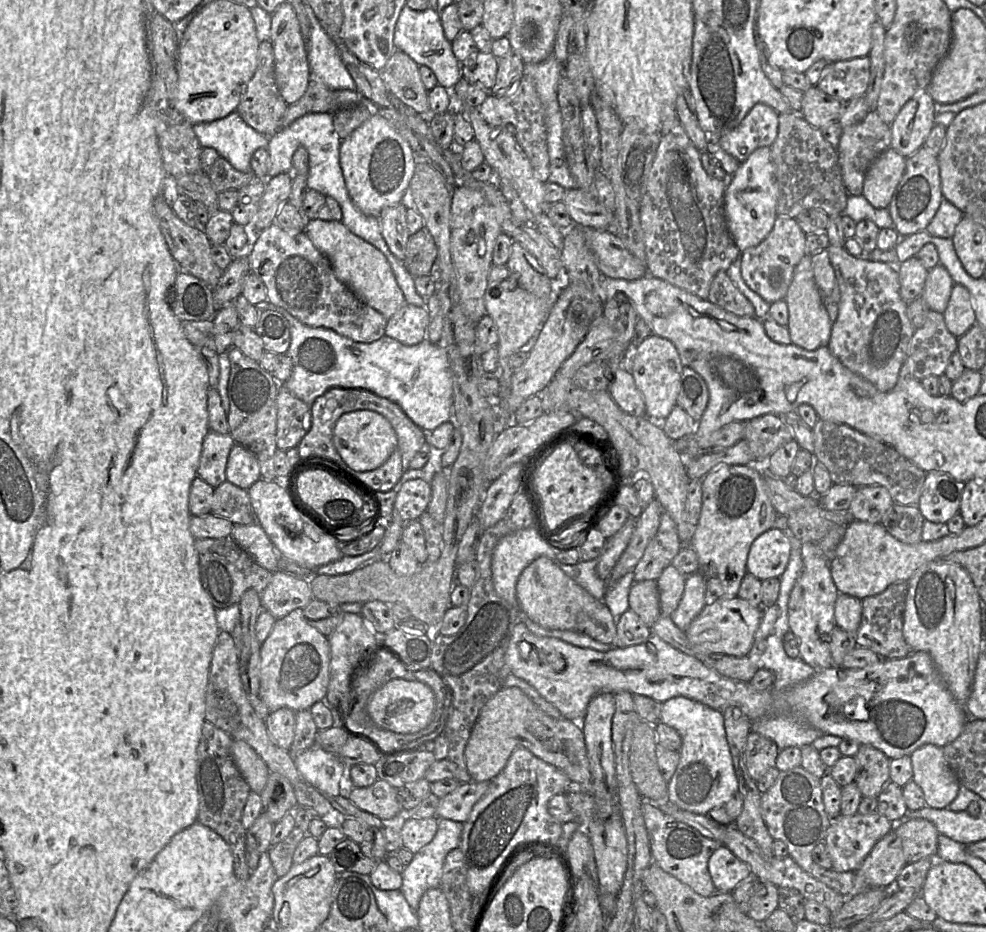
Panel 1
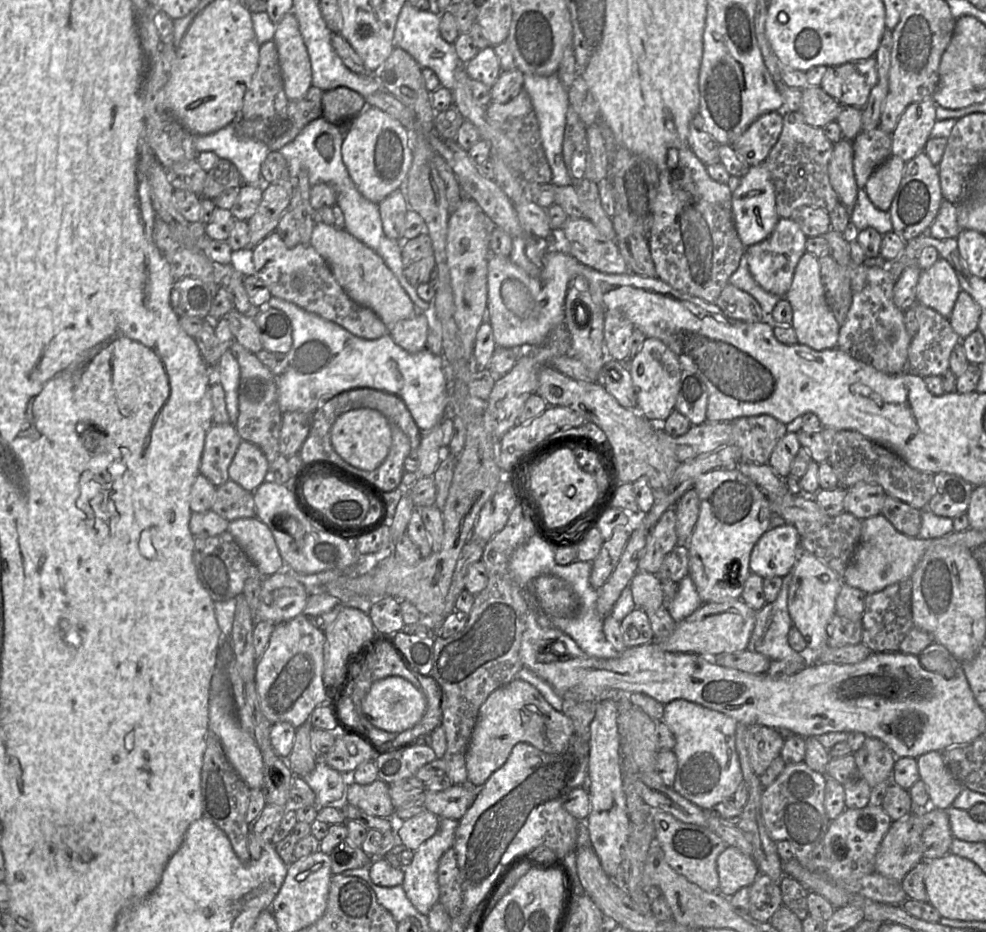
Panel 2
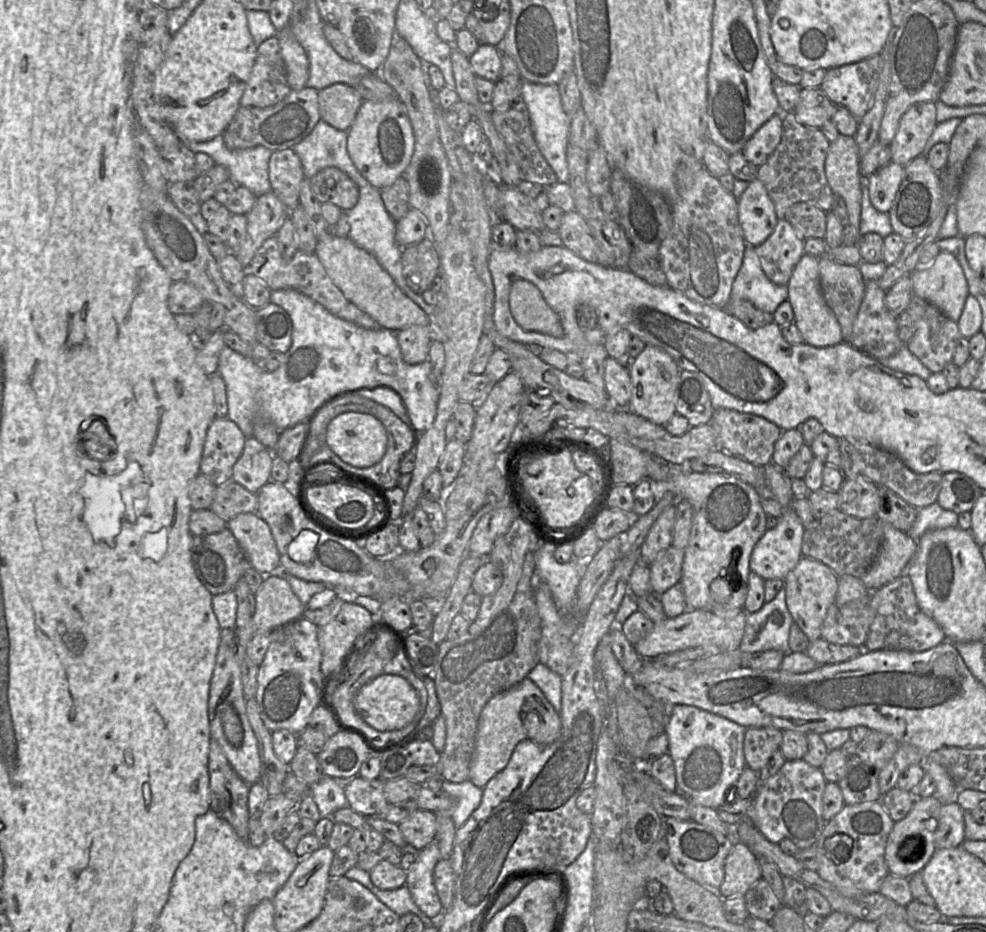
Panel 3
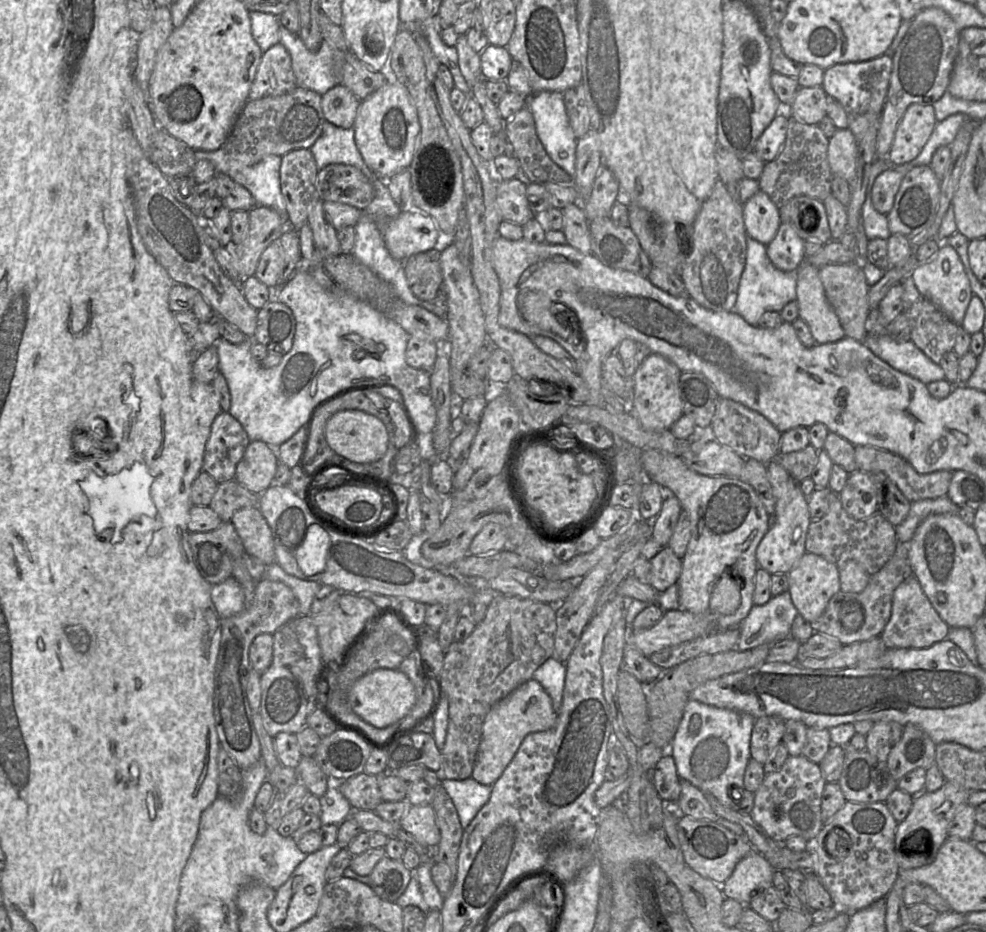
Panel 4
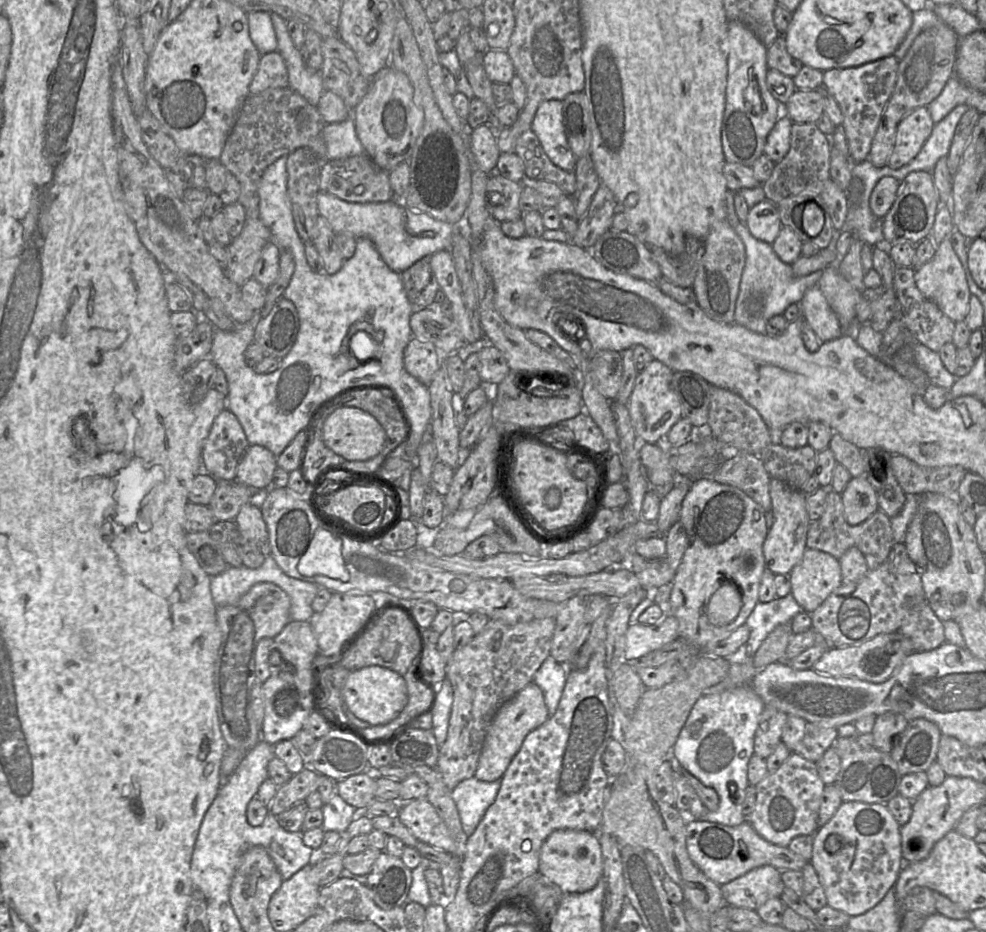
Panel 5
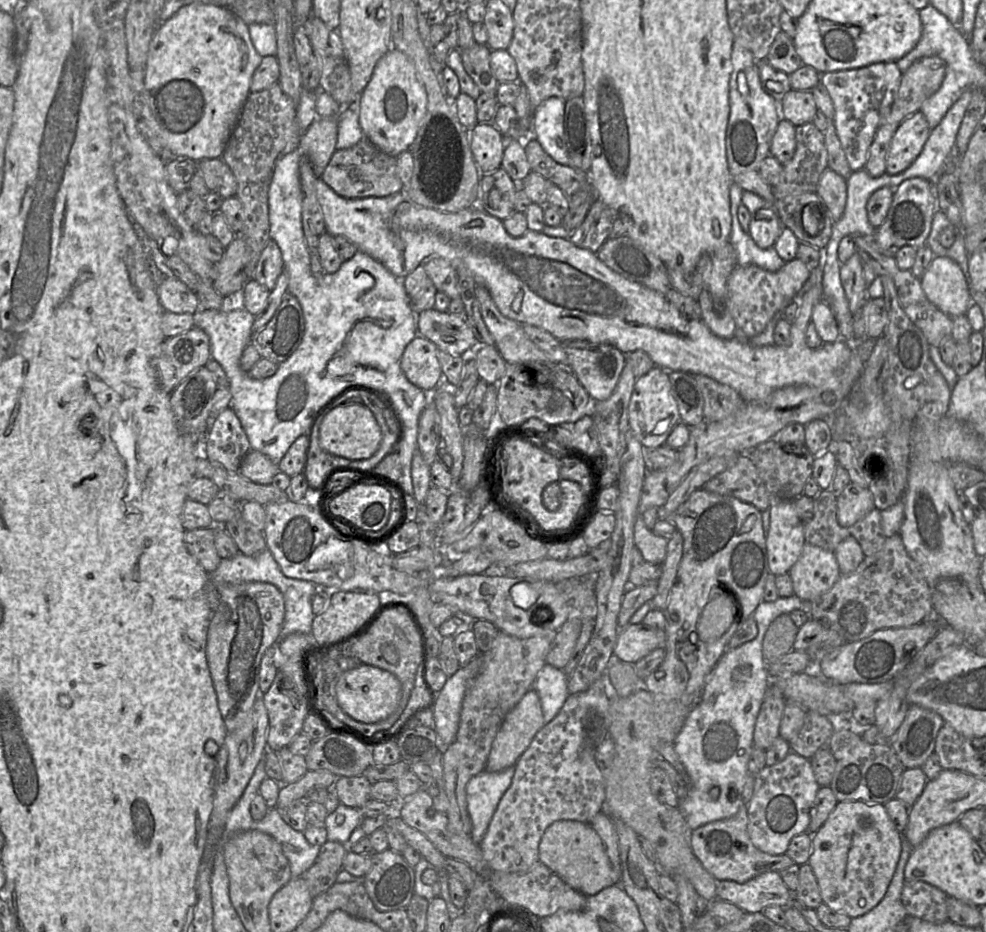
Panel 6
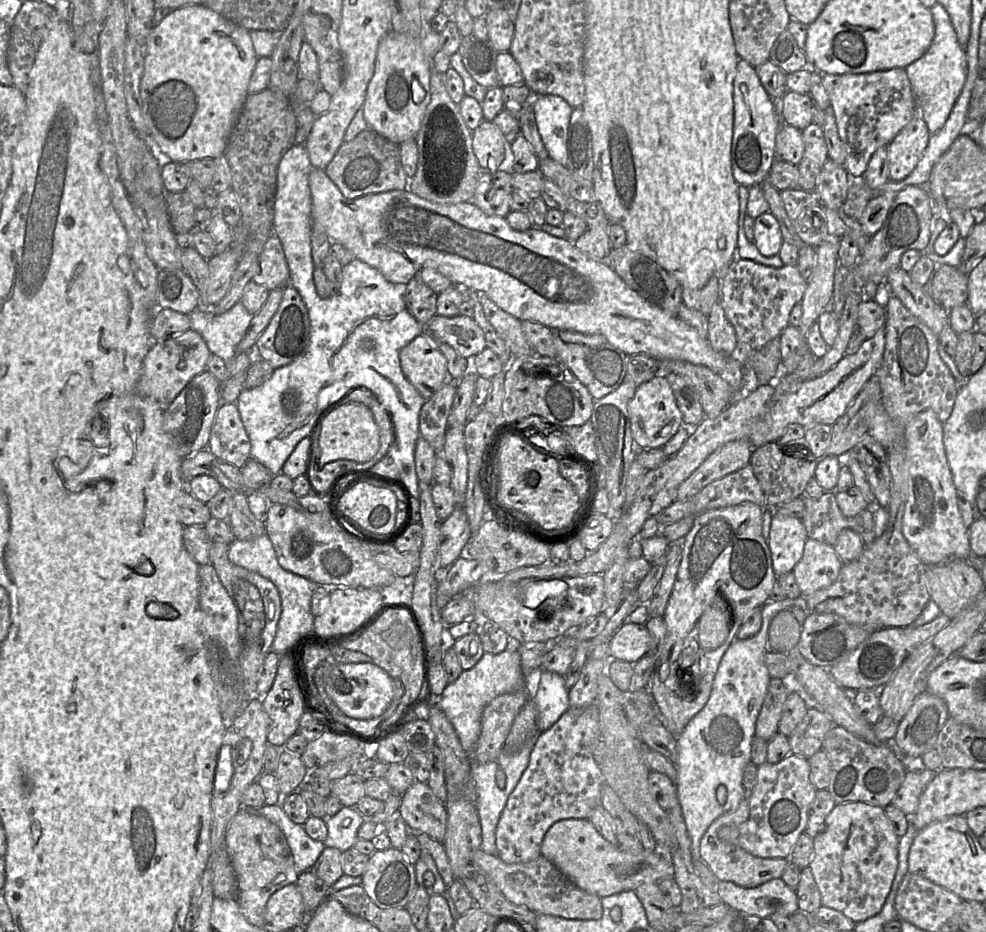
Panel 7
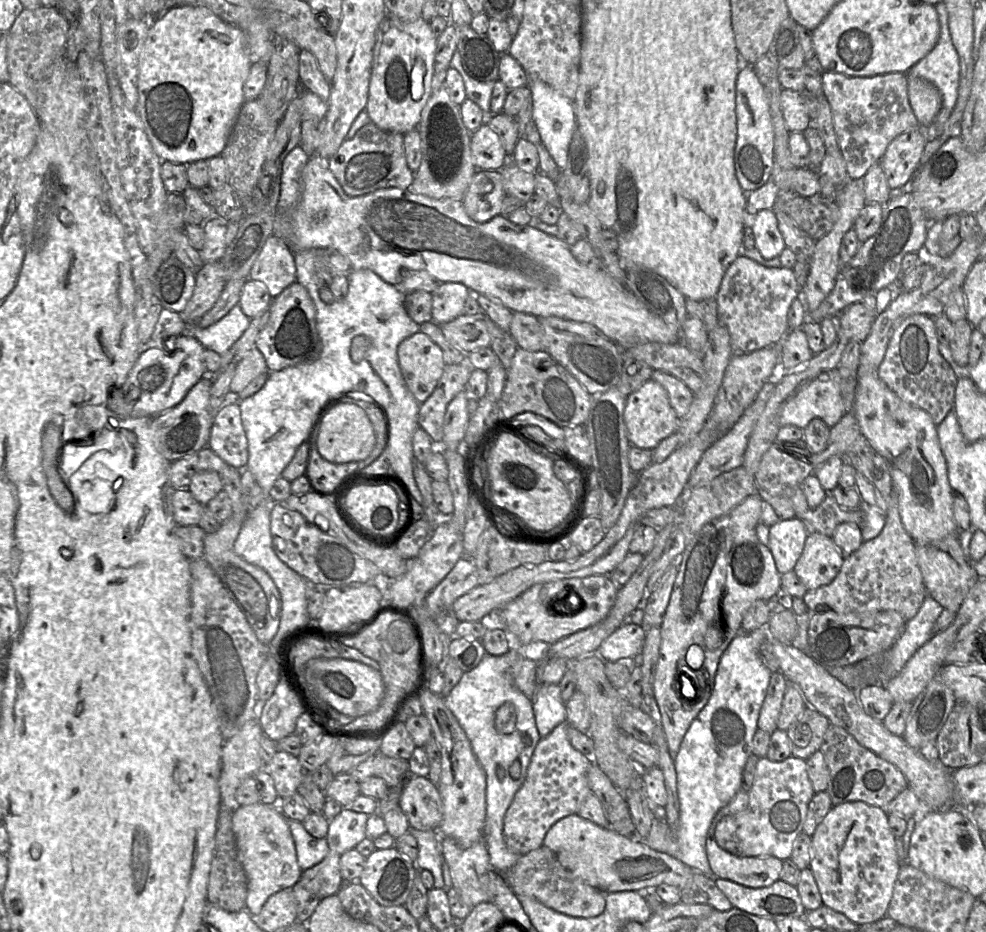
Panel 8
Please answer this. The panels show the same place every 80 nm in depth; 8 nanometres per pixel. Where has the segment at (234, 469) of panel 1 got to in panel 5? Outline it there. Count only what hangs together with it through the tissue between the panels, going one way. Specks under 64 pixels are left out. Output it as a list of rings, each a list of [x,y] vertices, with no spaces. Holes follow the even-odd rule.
[[[249,445],[236,470],[236,481],[255,491],[272,487],[277,457],[261,445]]]

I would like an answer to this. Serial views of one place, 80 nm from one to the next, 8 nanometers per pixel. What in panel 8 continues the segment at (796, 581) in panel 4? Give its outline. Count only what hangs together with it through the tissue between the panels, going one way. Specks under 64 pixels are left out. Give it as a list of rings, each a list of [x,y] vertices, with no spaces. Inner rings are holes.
[[[812,533],[808,534],[793,571],[810,591],[830,584],[839,573],[843,561],[844,557],[832,537]]]

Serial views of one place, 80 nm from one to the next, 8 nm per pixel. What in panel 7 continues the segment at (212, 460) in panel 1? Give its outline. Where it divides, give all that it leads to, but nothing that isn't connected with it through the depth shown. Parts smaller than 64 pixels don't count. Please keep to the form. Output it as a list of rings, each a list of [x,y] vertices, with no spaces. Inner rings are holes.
[[[221,403],[207,449],[219,459],[241,469],[251,458],[251,445],[236,403]]]

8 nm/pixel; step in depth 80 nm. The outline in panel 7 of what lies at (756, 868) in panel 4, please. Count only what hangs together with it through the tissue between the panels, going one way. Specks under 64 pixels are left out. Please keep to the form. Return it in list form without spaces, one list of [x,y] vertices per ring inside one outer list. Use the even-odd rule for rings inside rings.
[[[781,878],[772,879],[754,888],[745,888],[731,881],[719,881],[717,892],[730,909],[749,915],[791,916],[799,911],[795,889],[790,888]]]

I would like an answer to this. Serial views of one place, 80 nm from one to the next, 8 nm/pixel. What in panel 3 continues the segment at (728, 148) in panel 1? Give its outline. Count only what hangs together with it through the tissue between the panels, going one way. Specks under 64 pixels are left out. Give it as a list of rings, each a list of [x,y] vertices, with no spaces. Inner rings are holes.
[[[778,112],[753,134],[743,147],[742,154],[749,162],[761,166],[780,143],[782,132],[783,112]]]

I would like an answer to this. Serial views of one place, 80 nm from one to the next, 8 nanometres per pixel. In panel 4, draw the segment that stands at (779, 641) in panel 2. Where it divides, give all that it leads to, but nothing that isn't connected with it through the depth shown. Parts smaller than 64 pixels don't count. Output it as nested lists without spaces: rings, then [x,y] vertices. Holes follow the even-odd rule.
[[[788,590],[772,596],[764,605],[754,605],[737,626],[740,636],[736,649],[751,650],[789,637],[797,615],[798,611]]]

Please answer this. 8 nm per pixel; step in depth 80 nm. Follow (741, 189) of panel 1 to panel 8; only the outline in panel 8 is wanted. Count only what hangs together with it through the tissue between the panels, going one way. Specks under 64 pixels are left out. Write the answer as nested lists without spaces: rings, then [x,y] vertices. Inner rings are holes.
[[[763,209],[751,218],[752,232],[756,249],[765,259],[780,257],[786,248],[784,238],[778,227],[778,220],[773,209]]]

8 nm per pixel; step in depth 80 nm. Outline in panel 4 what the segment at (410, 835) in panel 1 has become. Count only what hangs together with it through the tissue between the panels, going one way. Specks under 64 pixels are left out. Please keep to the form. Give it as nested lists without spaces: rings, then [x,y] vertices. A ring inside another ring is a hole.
[[[431,804],[410,805],[399,826],[428,847],[436,847],[441,838]]]

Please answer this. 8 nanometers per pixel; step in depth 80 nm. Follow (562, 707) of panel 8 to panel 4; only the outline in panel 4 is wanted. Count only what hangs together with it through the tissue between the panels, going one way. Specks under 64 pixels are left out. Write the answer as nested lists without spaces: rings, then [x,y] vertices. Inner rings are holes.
[[[548,658],[533,674],[552,700],[553,709],[558,712],[562,705],[566,678],[566,665],[554,658]]]

